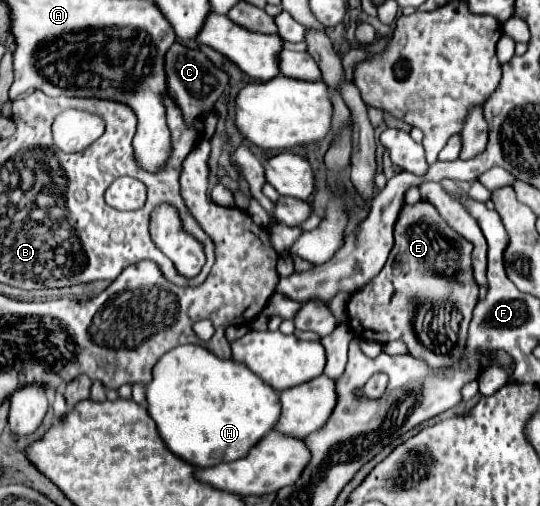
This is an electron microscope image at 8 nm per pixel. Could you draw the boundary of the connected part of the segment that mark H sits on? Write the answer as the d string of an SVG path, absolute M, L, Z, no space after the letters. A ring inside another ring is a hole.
M179 345L167 351L153 367L153 381L147 385L145 397L149 417L155 421L167 449L195 467L213 467L223 461L245 457L245 453L249 453L249 449L275 427L281 409L279 393L263 383L243 363L219 359L199 345Z

